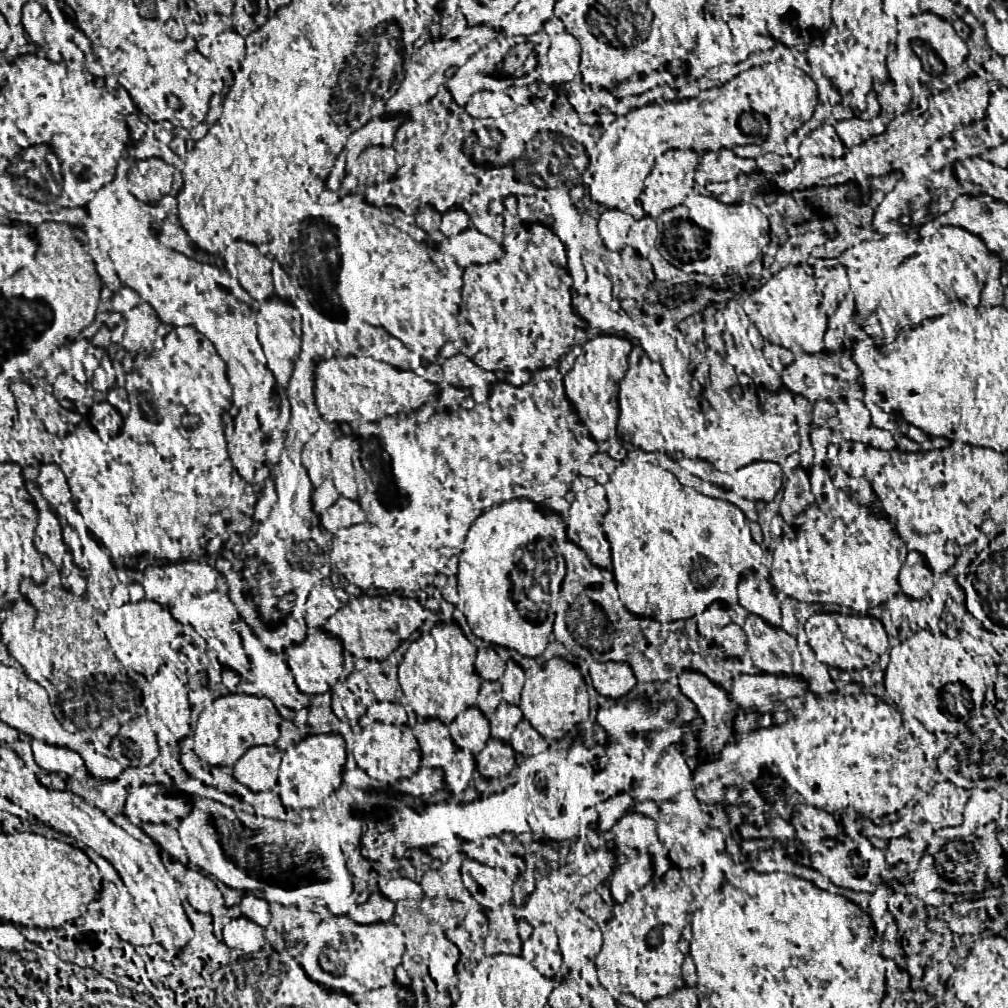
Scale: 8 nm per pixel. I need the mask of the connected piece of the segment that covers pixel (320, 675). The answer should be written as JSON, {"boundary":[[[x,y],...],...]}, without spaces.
{"boundary":[[[311,630],[307,632],[305,640],[295,644],[293,648],[289,648],[287,652],[287,666],[295,678],[297,688],[303,694],[309,696],[317,696],[317,694],[327,694],[339,680],[339,676],[343,674],[343,660],[345,660],[345,646],[337,636],[331,636],[325,630]]]}

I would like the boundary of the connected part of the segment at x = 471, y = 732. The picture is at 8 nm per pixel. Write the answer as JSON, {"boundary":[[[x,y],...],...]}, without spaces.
{"boundary":[[[467,708],[453,722],[449,722],[447,728],[455,746],[471,754],[477,754],[489,740],[489,722],[475,708]]]}

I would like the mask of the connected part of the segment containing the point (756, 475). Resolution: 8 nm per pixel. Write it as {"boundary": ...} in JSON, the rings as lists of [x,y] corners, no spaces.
{"boundary":[[[751,462],[733,474],[731,492],[739,498],[749,498],[767,504],[783,488],[781,466],[775,462]]]}

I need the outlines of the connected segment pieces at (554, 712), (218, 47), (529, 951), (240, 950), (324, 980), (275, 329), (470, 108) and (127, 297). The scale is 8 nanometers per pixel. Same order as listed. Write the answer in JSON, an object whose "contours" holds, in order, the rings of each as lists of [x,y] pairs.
{"contours":[[[[559,658],[547,660],[537,674],[527,678],[519,702],[519,714],[521,720],[527,722],[543,742],[559,738],[575,724],[591,718],[591,704],[583,676],[567,660],[559,660]]],[[[225,28],[211,40],[209,60],[219,66],[227,66],[229,70],[237,70],[239,62],[245,54],[245,40],[237,34],[235,28]]],[[[539,924],[535,928],[531,940],[525,942],[523,956],[533,958],[537,968],[551,978],[557,972],[557,968],[563,964],[557,930],[551,924],[549,924],[549,930],[545,930],[545,924]]],[[[233,918],[231,922],[227,922],[223,926],[223,936],[221,940],[231,948],[235,950],[239,956],[251,956],[251,954],[257,954],[259,950],[265,948],[267,940],[265,940],[265,934],[263,934],[263,928],[249,920],[249,918]]],[[[335,916],[329,922],[319,924],[309,934],[301,954],[297,956],[297,962],[307,972],[307,976],[319,982],[319,986],[325,990],[339,990],[359,996],[369,990],[393,984],[393,974],[401,964],[403,952],[403,932],[395,922],[355,926],[349,918]]],[[[281,298],[261,300],[259,302],[259,314],[257,314],[257,326],[259,326],[259,342],[261,342],[265,356],[267,356],[267,366],[275,374],[279,386],[285,386],[285,382],[291,376],[291,368],[301,354],[303,318],[293,304],[281,300]]],[[[475,92],[463,106],[471,118],[499,118],[501,114],[513,112],[515,102],[505,92]]],[[[119,288],[119,290],[115,292],[109,308],[115,310],[115,312],[127,312],[127,310],[131,310],[131,308],[137,306],[137,304],[139,304],[139,296],[137,296],[133,290],[129,290],[129,288]]]]}

